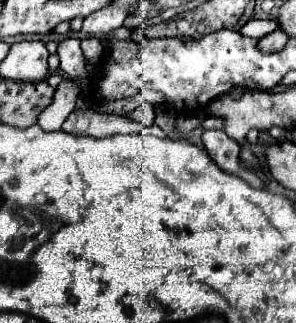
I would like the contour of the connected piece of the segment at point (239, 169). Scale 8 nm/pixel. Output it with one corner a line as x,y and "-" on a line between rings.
205,130
203,132
203,146
211,160
229,174
237,174
253,188
263,188
263,182
255,176
253,170
245,170
245,166
239,160
239,144
233,142
223,130

